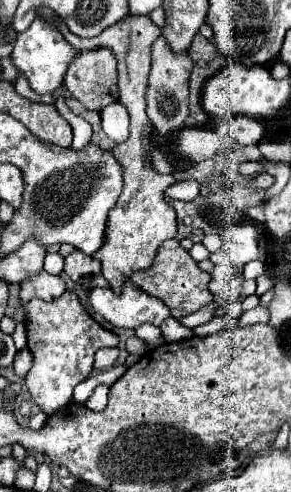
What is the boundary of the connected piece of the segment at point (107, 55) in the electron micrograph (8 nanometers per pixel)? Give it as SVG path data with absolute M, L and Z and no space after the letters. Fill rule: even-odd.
M111 49L85 51L69 67L65 87L87 111L101 113L117 97L117 59Z

